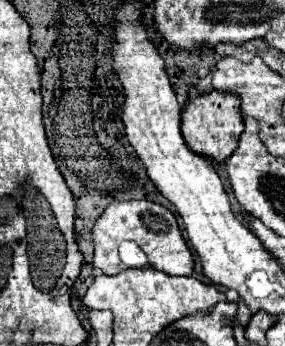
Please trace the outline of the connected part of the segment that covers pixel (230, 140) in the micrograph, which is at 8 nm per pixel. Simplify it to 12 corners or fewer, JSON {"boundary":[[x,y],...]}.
{"boundary":[[239,96],[189,98],[181,132],[193,152],[227,160],[243,132]]}

